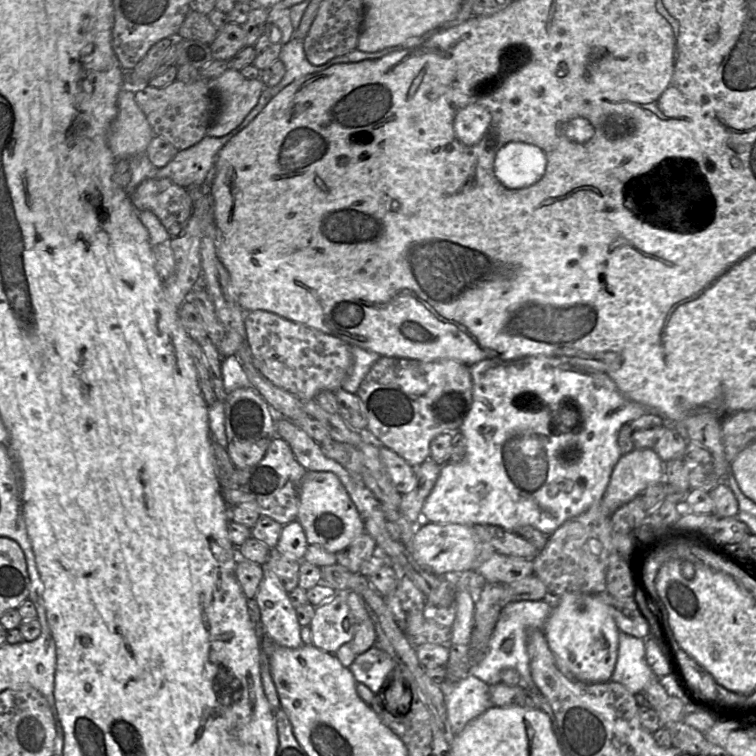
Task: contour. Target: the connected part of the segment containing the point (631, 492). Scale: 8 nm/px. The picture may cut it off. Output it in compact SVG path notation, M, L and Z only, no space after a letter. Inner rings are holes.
M634 449L622 455L601 499L602 512L611 517L618 508L641 496L649 486L663 481L664 462L653 449Z

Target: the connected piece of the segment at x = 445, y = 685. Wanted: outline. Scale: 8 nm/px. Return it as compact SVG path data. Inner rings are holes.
M468 675L459 682L444 681L437 686L444 693L447 719L455 735L493 706L490 686L474 676Z

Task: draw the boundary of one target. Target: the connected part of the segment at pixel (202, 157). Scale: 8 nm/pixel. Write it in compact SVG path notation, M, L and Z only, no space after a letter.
M237 127L222 137L206 135L196 145L178 151L177 155L163 168L154 169L154 178L167 178L181 187L202 187L223 146L244 127Z

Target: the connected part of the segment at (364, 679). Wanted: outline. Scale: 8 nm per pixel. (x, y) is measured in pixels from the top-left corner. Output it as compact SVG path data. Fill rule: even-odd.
M373 646L357 655L348 668L357 682L377 694L383 683L391 679L391 672L396 666L397 663L384 650Z

